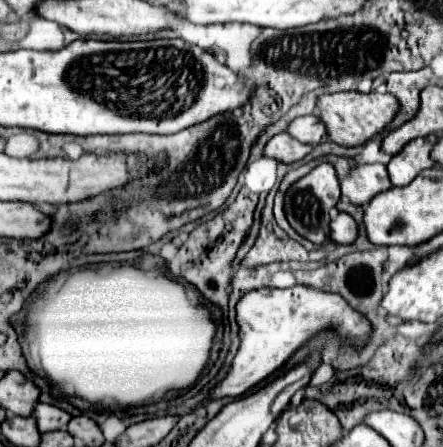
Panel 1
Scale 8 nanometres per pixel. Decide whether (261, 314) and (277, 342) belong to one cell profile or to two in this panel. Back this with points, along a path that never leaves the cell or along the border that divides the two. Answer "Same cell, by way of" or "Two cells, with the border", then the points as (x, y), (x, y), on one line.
Same cell, by way of (271, 327)

